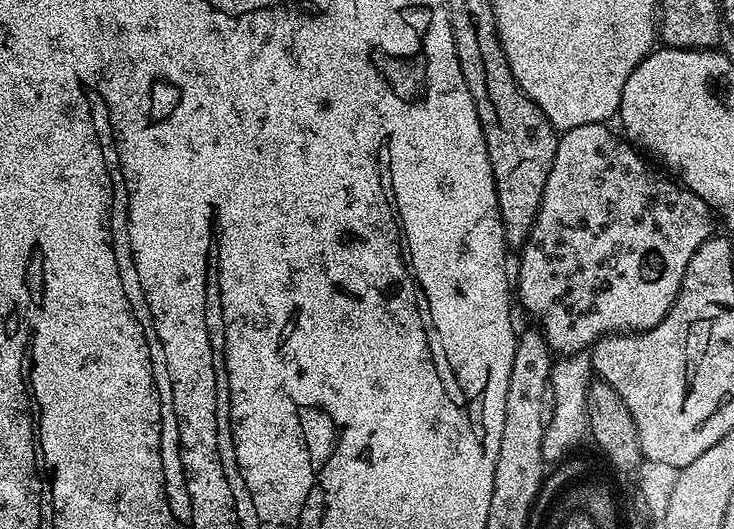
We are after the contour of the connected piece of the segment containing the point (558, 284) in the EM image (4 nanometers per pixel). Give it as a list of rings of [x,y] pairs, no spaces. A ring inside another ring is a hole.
[[[607,123],[578,126],[571,128],[557,139],[554,166],[550,166],[550,178],[546,178],[546,190],[542,194],[538,218],[519,253],[520,304],[530,315],[540,319],[539,331],[543,332],[549,348],[556,354],[583,353],[591,349],[605,334],[635,334],[656,328],[658,322],[672,309],[676,295],[680,293],[682,278],[686,274],[690,258],[694,256],[694,250],[698,250],[698,246],[702,246],[702,242],[706,242],[714,232],[712,228],[714,212],[710,205],[695,196],[690,189],[681,186],[675,179],[667,175],[659,176],[647,164],[649,161],[623,135],[615,136],[608,127]]]

